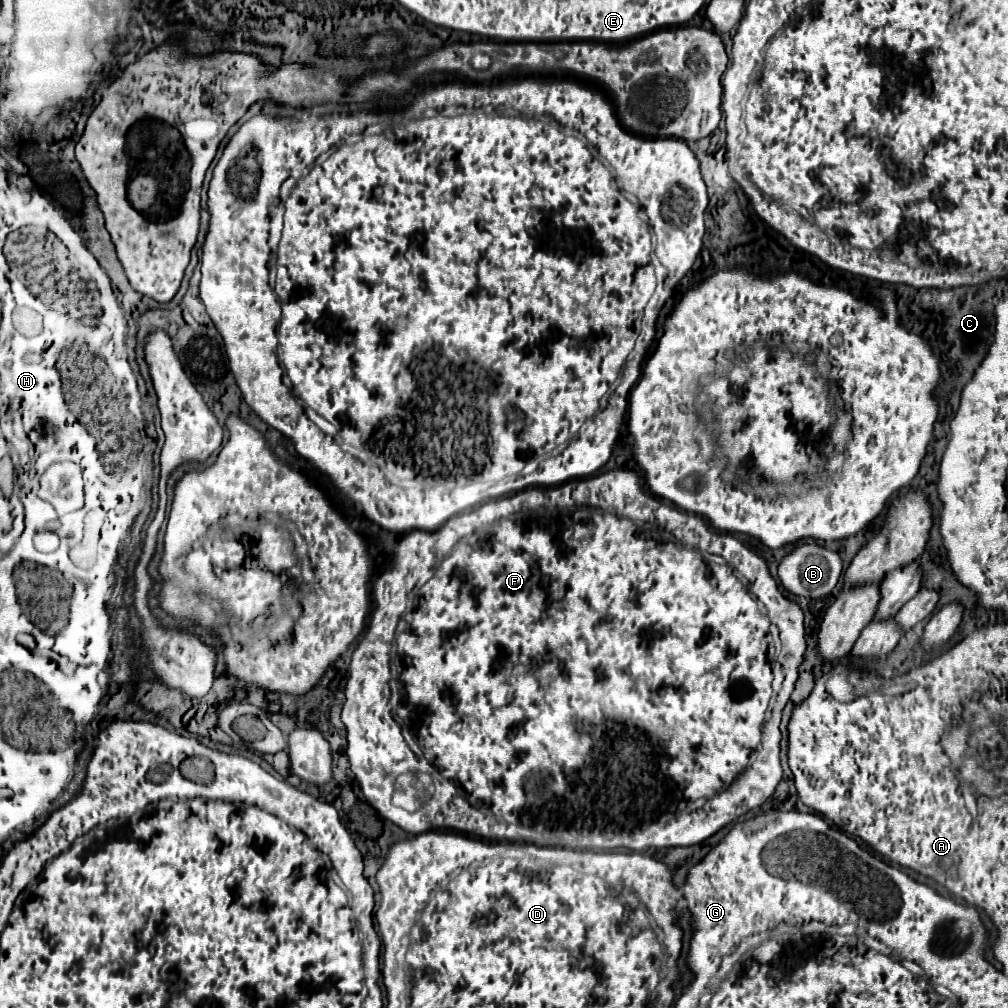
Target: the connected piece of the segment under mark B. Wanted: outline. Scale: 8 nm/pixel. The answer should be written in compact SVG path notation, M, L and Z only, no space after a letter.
M804 542L798 548L794 548L788 556L784 556L778 564L778 578L782 586L796 594L796 596L806 596L806 598L820 598L832 592L832 588L838 584L842 572L842 560L834 550L824 548L818 542Z

